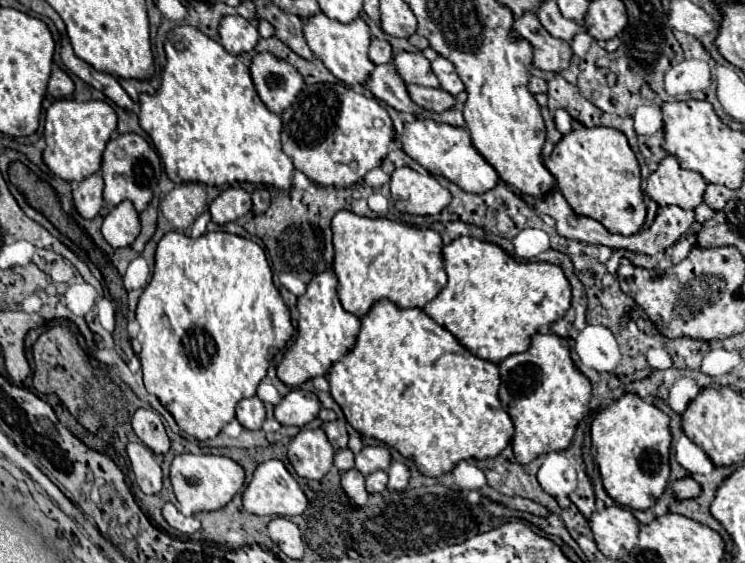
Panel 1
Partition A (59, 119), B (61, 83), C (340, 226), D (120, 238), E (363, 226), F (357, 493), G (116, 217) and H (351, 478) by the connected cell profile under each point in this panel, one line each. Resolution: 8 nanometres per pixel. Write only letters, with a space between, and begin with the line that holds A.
A
B
C E
D G
F H

